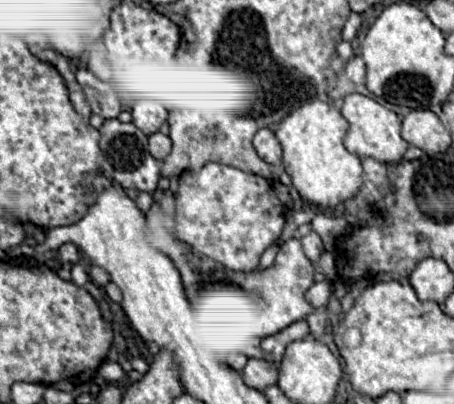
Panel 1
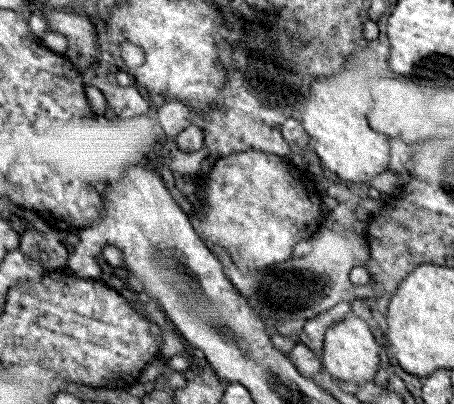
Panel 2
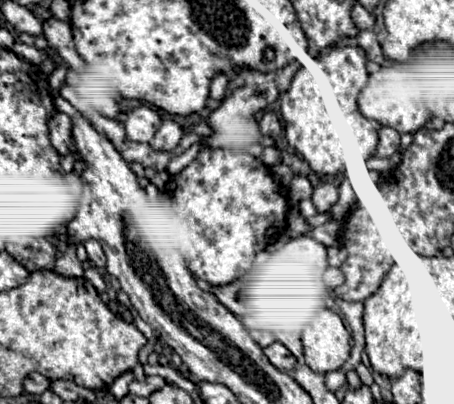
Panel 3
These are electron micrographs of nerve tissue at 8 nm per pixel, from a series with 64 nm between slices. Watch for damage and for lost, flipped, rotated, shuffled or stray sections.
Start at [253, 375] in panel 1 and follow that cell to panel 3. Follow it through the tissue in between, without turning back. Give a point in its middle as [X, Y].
[279, 354]

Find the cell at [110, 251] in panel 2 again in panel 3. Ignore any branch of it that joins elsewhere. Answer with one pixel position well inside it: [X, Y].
[95, 252]

